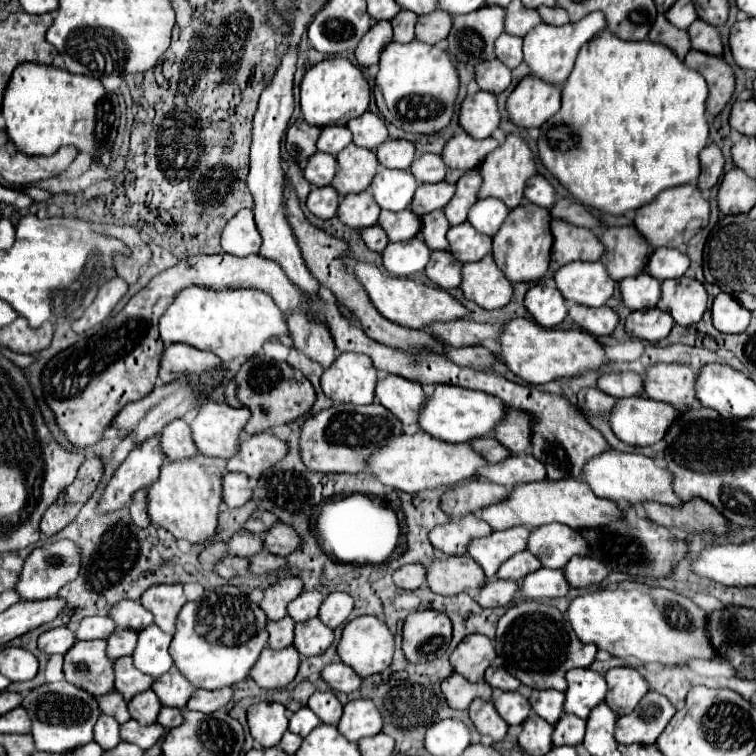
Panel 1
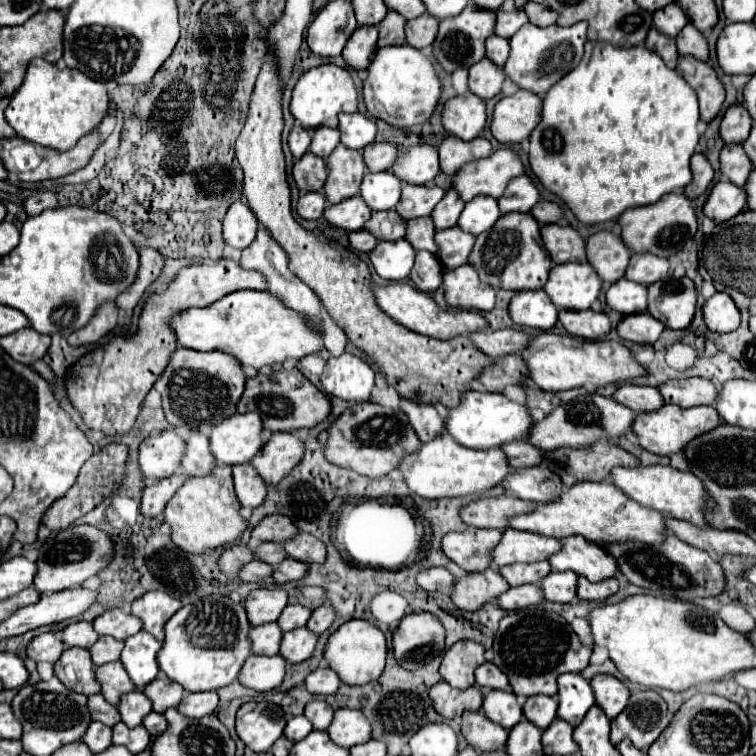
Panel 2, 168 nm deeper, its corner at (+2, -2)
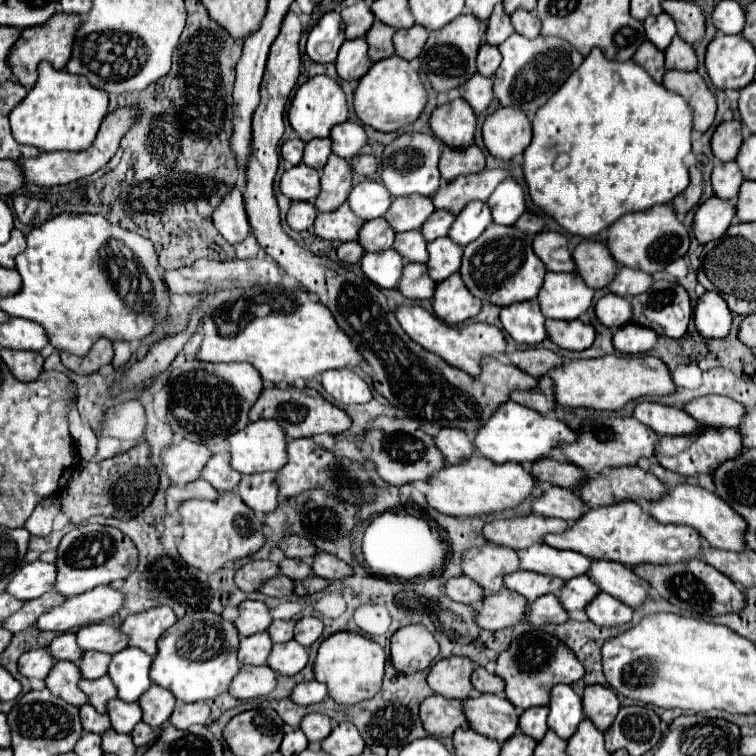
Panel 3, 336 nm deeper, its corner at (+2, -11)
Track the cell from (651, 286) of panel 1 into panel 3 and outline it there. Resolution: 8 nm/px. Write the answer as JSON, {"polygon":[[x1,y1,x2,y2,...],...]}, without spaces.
{"polygon":[[606,294,604,298,600,298,594,310,598,322,608,328,620,328,632,320,630,300,616,294]]}

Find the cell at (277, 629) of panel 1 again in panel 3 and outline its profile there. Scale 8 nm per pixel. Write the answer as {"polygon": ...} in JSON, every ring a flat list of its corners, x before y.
{"polygon":[[268,632,252,634,252,636,240,640,238,660,240,660,240,664,262,666,262,664,266,664,270,650,272,650,272,640,268,638]]}

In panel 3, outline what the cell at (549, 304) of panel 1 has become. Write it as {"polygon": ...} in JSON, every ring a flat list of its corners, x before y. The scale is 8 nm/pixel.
{"polygon":[[536,300,510,304,500,310,500,322,502,322,504,330,518,344,528,344,528,346,540,344,546,338,544,320,546,318,540,312,540,306]]}

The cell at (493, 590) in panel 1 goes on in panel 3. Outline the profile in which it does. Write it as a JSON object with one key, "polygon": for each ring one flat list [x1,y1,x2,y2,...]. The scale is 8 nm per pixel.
{"polygon":[[552,594,540,596,536,602,530,604,528,622,534,624,534,626,542,626,542,624,564,624,568,620,570,620,568,612,564,612,564,606]]}

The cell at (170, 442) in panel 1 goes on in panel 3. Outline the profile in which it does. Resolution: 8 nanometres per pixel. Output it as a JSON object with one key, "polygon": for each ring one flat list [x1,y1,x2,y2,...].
{"polygon":[[218,452,206,464,202,478,208,480,218,492,236,492,242,476,228,464,228,452]]}

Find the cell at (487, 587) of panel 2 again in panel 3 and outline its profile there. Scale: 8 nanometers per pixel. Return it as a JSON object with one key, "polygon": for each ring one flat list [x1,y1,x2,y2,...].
{"polygon":[[508,588,502,592,490,594,482,600,476,622,484,630,504,630,526,620,528,600]]}

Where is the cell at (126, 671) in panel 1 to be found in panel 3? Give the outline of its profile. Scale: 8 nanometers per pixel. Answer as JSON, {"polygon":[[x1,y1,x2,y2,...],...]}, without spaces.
{"polygon":[[102,676,96,680,82,678,78,688,88,696,88,704,92,704,100,714,106,712,106,702,116,698,116,686,108,676]]}

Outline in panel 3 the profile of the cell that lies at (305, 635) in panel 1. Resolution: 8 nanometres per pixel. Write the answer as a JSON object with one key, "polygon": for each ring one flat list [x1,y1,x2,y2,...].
{"polygon":[[290,640,286,644,274,644,268,656,268,666,282,676,298,674,306,666,306,662,308,650,300,646,296,640]]}

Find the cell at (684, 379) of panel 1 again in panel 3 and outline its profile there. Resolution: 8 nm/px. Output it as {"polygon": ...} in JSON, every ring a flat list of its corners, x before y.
{"polygon":[[704,396,684,408,704,428,738,428,744,418,744,406,728,396]]}

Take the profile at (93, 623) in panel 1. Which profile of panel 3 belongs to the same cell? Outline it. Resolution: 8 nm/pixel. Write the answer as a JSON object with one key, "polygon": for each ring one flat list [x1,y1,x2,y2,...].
{"polygon":[[66,632,66,634,60,634,52,640,52,644,48,646,50,654,54,660,68,660,68,662,74,662,78,664,80,658,82,658,82,648,76,644,76,636,72,632]]}

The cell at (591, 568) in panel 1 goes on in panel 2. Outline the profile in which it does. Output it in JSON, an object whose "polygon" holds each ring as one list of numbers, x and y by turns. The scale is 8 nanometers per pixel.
{"polygon":[[578,577,578,597,586,601,604,601,608,595,618,591,618,579,602,579,598,583,590,583,584,577]]}

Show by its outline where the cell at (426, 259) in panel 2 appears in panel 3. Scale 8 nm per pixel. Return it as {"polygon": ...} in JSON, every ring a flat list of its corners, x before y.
{"polygon":[[408,262,404,266,404,272,402,272,402,278,400,278,398,290,406,298,410,298,410,300,432,298,432,294,434,294,434,282,428,276,426,264,412,264,412,262]]}

